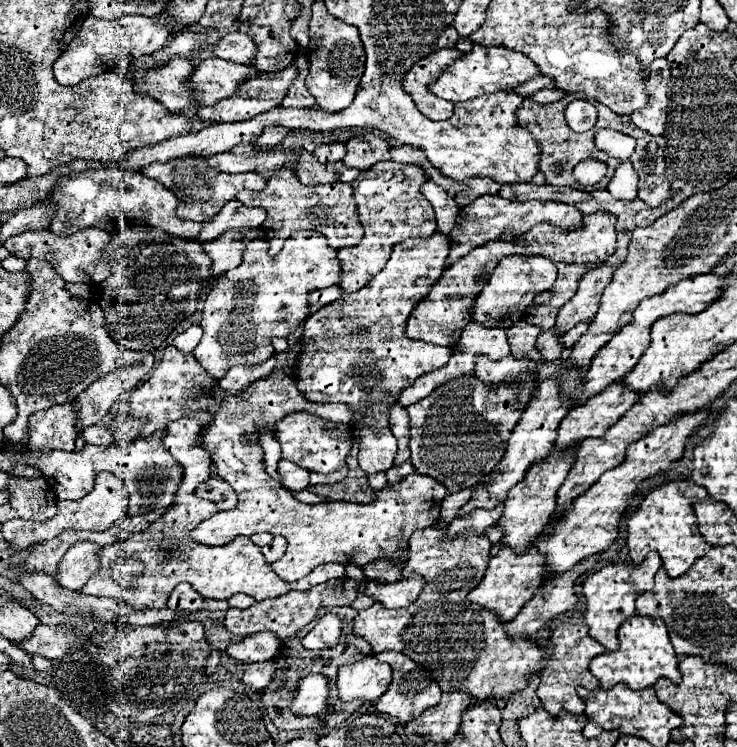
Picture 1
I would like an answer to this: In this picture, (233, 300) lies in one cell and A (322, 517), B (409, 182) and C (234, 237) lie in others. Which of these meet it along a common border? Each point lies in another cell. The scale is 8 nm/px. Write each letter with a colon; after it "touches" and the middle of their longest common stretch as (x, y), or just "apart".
A: touches (204, 369)
B: touches (340, 265)
C: touches (228, 270)

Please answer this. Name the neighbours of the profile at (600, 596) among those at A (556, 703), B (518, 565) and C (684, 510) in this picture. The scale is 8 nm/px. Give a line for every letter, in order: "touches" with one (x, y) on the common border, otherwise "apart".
A: touches (592, 636)
B: apart
C: touches (647, 555)

